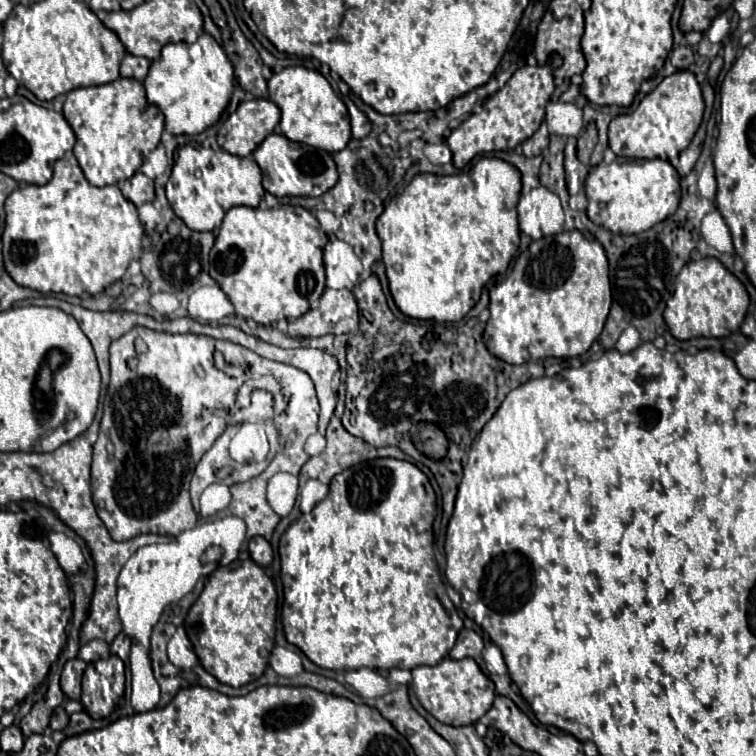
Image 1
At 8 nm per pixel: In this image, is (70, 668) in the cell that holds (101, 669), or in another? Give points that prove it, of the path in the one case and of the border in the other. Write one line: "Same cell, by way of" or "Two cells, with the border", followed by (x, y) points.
Two cells, with the border (79, 700), (81, 698), (82, 691), (82, 670), (85, 670), (87, 668), (87, 663)

